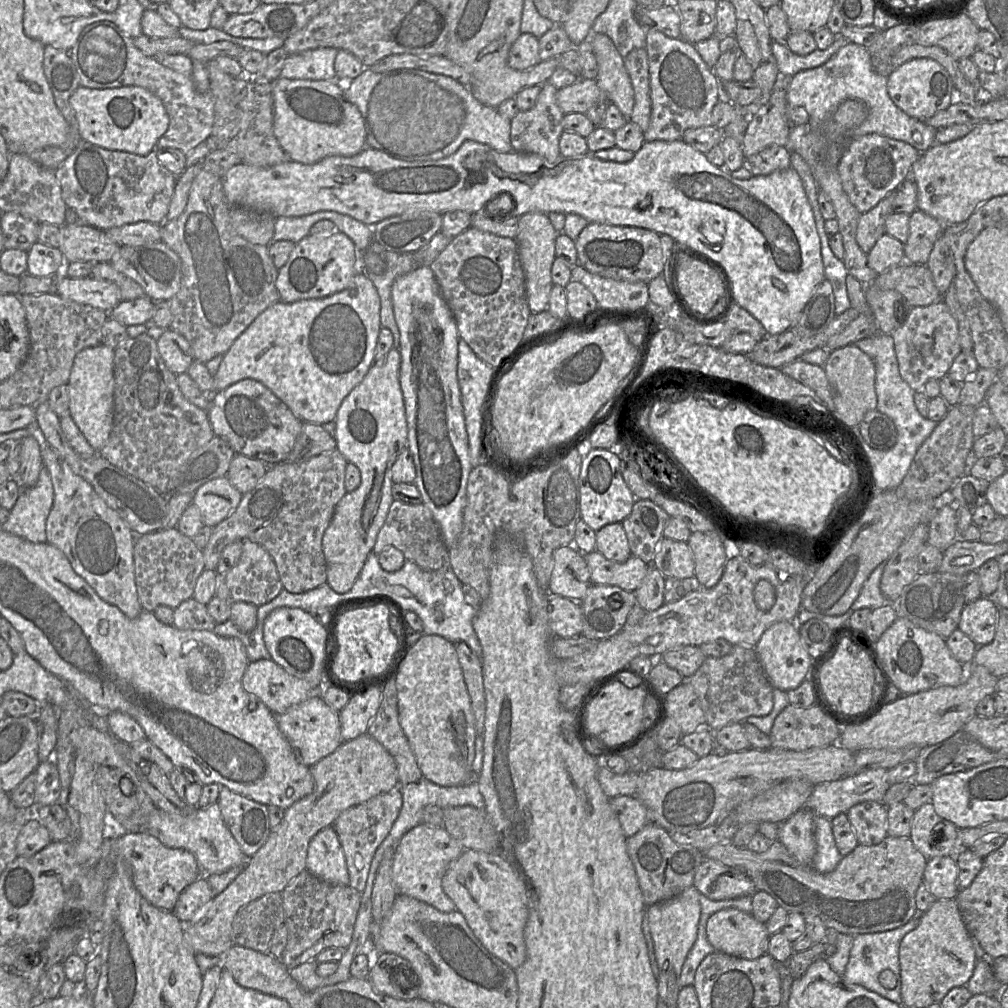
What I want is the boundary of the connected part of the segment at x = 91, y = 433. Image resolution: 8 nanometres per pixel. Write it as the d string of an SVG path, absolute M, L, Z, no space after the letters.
M99 344L78 352L67 383L70 415L89 444L99 452L110 436L114 415L114 349Z

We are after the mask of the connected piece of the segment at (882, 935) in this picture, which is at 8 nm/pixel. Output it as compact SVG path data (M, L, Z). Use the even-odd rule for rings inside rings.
M915 915L908 923L893 930L856 935L850 951L849 962L842 976L848 984L859 985L879 996L901 1005L901 975L899 965L899 947L904 936L914 930L919 923L919 915ZM885 970L892 971L896 976L896 986L893 989L885 989L879 983L879 974Z

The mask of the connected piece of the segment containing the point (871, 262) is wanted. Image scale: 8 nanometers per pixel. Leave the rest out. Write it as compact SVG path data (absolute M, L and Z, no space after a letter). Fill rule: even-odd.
M883 234L867 253L868 266L878 275L887 269L906 262L904 244L898 239Z

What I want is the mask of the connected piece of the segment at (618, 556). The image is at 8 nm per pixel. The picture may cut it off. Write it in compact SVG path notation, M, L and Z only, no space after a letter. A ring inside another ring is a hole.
M612 523L596 532L596 551L606 559L618 563L627 561L631 554L622 523Z

